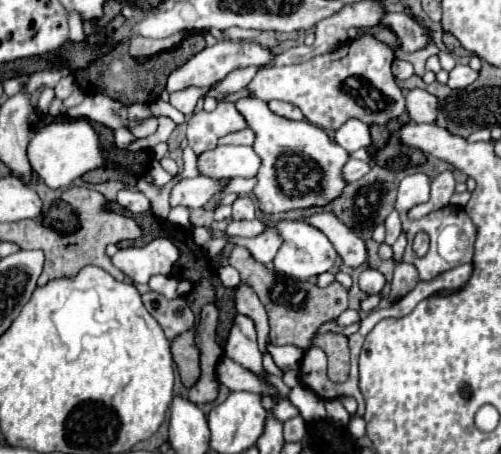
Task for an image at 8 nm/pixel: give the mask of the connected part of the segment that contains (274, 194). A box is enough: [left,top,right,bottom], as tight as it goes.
[236,97,348,213]

